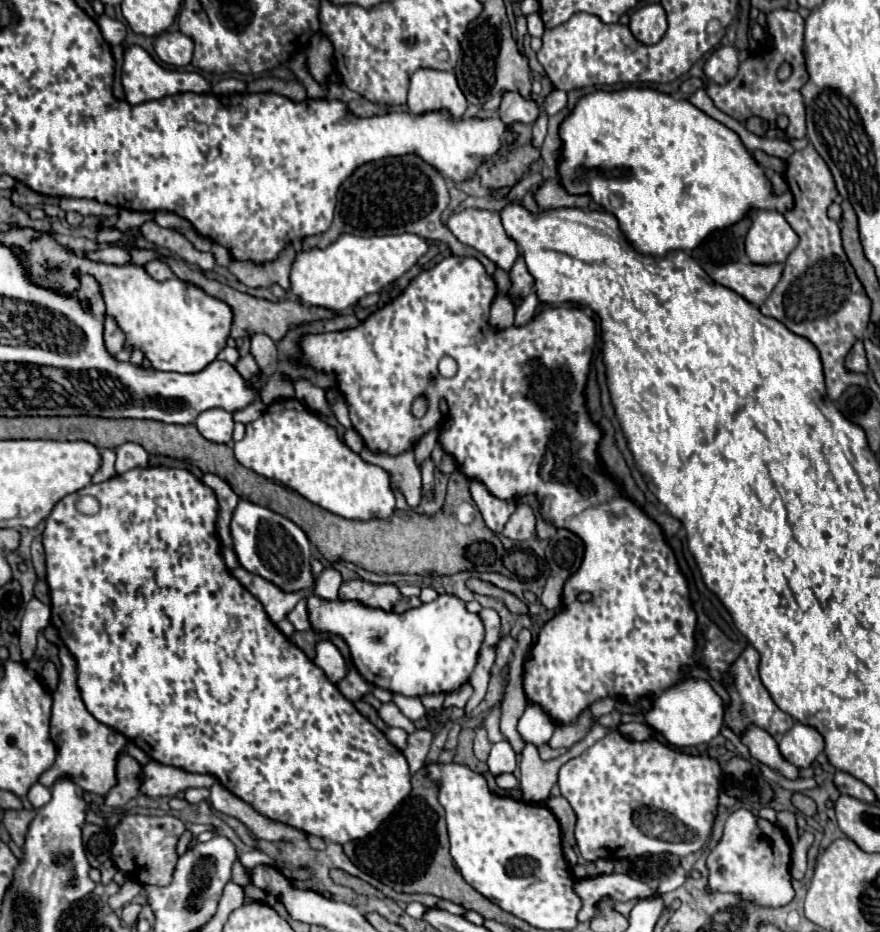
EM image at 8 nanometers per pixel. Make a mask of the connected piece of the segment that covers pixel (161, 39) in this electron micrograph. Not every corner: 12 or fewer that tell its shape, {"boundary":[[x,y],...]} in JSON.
{"boundary":[[182,32],[154,38],[158,58],[170,66],[192,60],[192,40]]}

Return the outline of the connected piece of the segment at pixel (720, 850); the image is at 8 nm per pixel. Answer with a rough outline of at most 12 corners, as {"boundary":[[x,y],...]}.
{"boundary":[[740,808],[706,860],[708,892],[778,908],[794,898],[790,842]]}

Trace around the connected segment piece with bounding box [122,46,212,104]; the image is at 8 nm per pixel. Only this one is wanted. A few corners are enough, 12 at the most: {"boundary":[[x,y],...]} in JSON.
{"boundary":[[140,46],[124,54],[130,104],[212,92],[198,72],[164,70]]}

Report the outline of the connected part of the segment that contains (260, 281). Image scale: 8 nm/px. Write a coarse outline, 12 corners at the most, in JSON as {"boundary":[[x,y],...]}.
{"boundary":[[296,252],[270,264],[232,260],[228,270],[248,288],[290,288]]}

